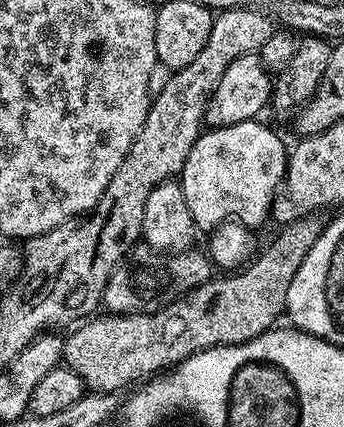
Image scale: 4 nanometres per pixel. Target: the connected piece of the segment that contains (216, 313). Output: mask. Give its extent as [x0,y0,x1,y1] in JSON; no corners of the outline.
[63,214,325,394]

